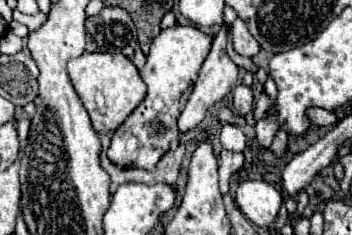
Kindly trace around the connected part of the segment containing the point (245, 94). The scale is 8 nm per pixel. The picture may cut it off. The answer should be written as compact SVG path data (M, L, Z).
M238 84L234 90L234 112L244 116L254 108L254 96L252 96L252 88L246 84Z

